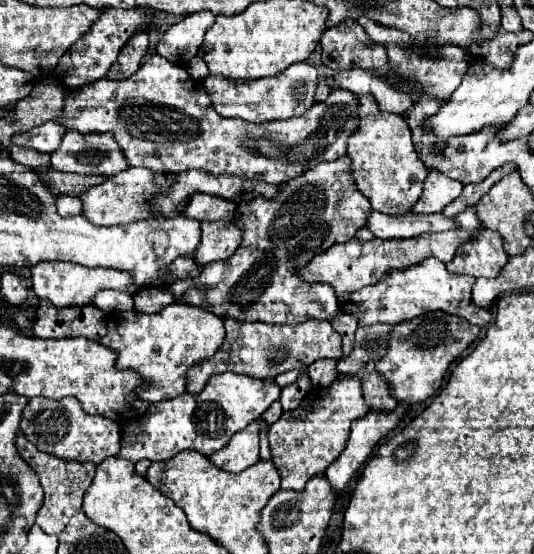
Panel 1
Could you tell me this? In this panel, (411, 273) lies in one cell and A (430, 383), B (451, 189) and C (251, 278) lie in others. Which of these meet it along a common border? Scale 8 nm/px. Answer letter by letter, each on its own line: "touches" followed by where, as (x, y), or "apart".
A: touches (442, 310)
B: apart
C: touches (338, 302)

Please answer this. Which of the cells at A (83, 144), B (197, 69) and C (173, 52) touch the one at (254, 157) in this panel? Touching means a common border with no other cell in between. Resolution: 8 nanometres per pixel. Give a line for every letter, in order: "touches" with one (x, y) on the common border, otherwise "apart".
A: touches (102, 133)
B: touches (190, 75)
C: touches (167, 60)

